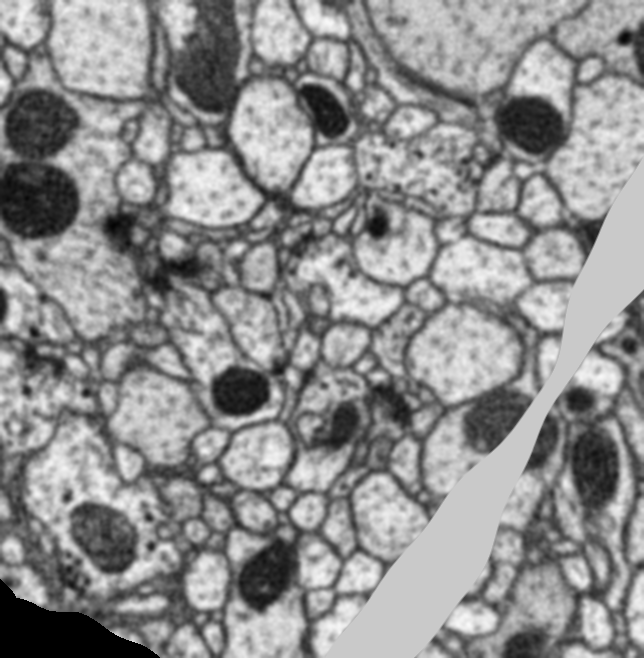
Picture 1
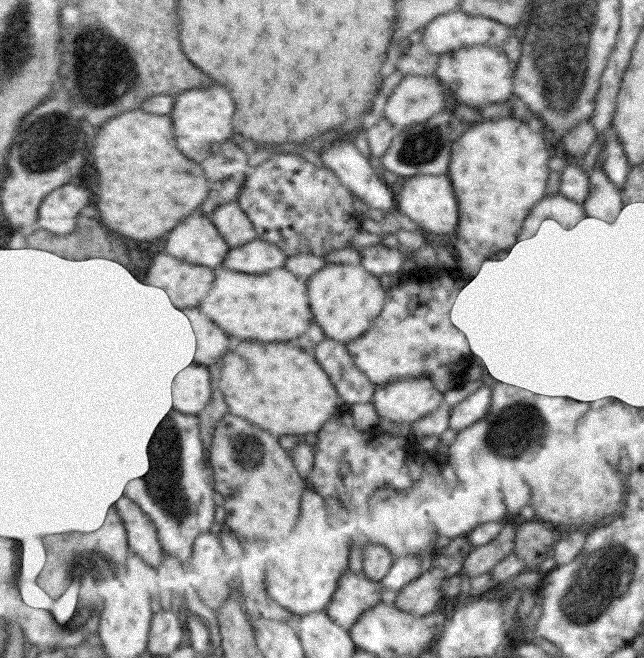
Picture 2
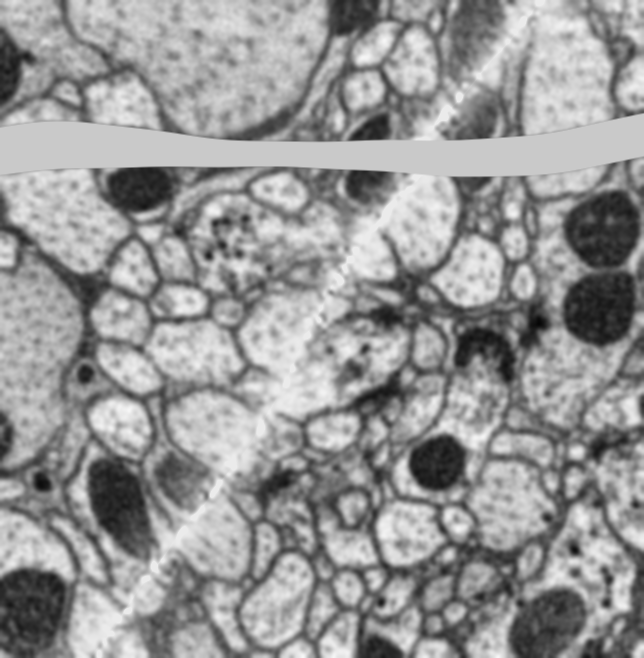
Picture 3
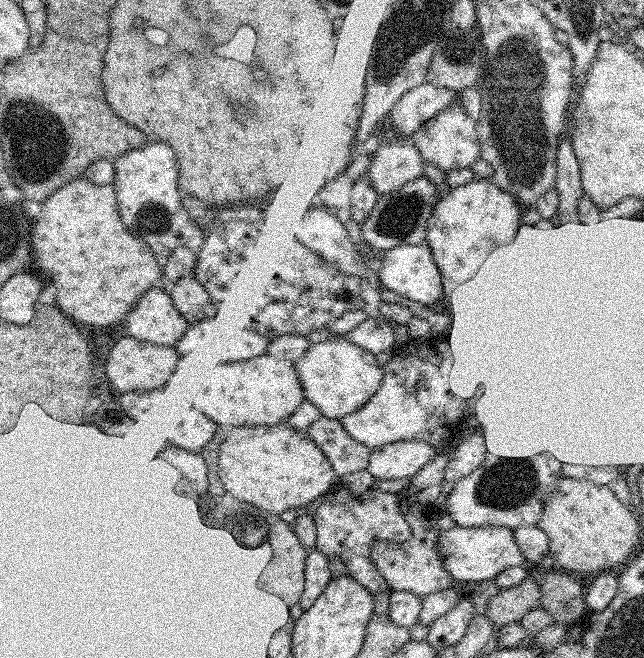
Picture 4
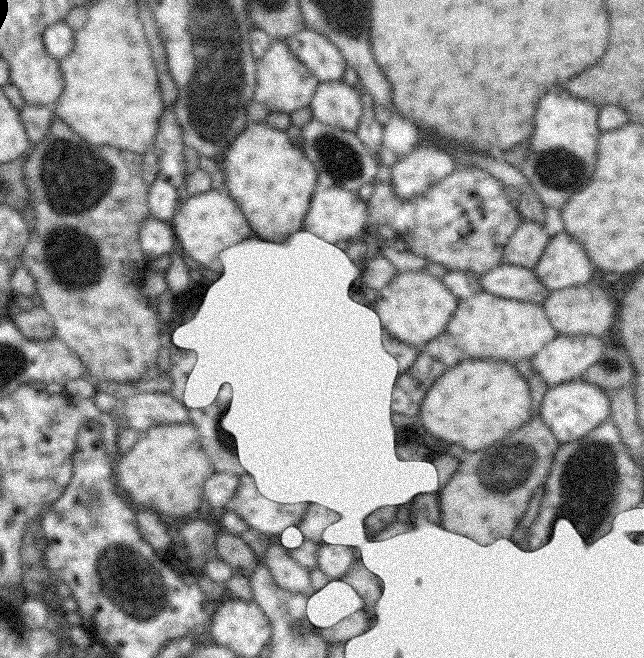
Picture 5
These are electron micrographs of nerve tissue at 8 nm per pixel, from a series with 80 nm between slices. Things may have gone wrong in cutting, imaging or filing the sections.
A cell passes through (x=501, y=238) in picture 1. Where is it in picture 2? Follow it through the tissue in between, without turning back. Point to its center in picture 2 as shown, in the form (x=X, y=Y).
(x=258, y=256)

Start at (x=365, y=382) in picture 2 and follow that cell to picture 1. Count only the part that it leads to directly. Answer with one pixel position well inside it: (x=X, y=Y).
(x=388, y=342)

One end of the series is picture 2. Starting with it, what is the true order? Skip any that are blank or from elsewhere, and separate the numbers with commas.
2, 4, 5, 3, 1

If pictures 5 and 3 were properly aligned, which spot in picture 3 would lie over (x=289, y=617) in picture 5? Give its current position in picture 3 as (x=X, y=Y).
(x=391, y=650)

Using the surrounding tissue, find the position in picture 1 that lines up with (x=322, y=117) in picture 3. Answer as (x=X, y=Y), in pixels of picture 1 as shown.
(x=365, y=82)

